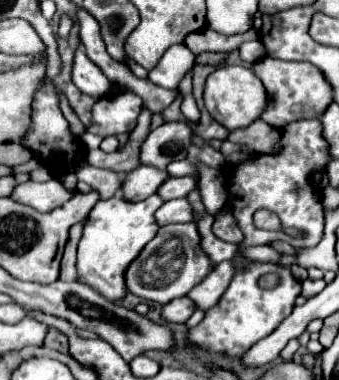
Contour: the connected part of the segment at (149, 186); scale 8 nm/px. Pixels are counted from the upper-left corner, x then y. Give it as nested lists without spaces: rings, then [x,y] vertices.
[[[138,166],[130,174],[126,174],[126,180],[122,182],[122,196],[126,200],[138,202],[146,200],[150,194],[156,194],[156,190],[170,178],[166,170],[150,168],[150,166]]]

